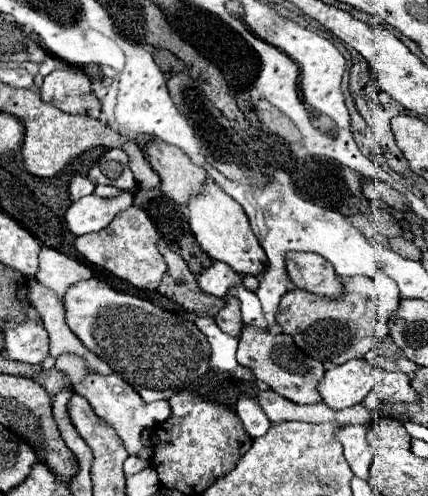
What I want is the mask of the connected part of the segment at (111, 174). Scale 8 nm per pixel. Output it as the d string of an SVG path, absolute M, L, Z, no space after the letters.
M108 150L102 154L90 168L88 178L94 184L110 184L120 190L132 190L136 186L130 160L124 150Z

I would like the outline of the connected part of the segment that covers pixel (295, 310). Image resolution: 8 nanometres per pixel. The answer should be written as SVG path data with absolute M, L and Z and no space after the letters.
M386 274L378 278L352 276L344 282L338 298L320 298L318 294L294 288L288 290L278 306L276 322L284 334L290 334L298 348L320 362L344 364L354 358L364 358L380 340L388 336L388 318L398 308L398 286Z

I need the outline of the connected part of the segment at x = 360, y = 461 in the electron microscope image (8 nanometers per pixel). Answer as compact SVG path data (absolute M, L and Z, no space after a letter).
M344 426L334 432L334 438L344 446L346 462L358 478L370 478L372 448L368 446L366 426Z

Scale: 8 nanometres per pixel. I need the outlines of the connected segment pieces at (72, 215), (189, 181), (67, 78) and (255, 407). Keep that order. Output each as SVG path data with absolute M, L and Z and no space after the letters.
M128 191L120 192L114 198L100 198L92 193L76 200L66 210L66 224L76 237L98 232L105 228L118 212L130 208L133 200L132 194Z
M154 140L146 146L148 162L160 176L160 190L176 204L186 206L208 182L204 168L194 166L188 156L166 142Z
M54 70L44 78L40 96L44 102L54 104L62 112L98 118L100 102L94 96L90 84L92 82L84 72Z
M240 394L238 402L236 402L236 414L244 422L244 428L246 428L248 434L252 434L252 438L258 438L258 436L266 434L272 426L268 416L260 408L260 404L248 394Z

